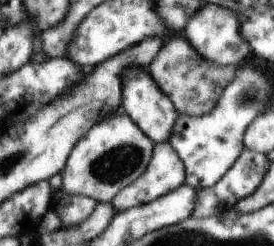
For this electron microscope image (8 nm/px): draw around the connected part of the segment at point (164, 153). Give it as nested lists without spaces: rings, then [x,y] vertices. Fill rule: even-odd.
[[[170,142],[154,145],[144,174],[125,186],[112,200],[120,212],[163,197],[186,181],[186,164]]]

